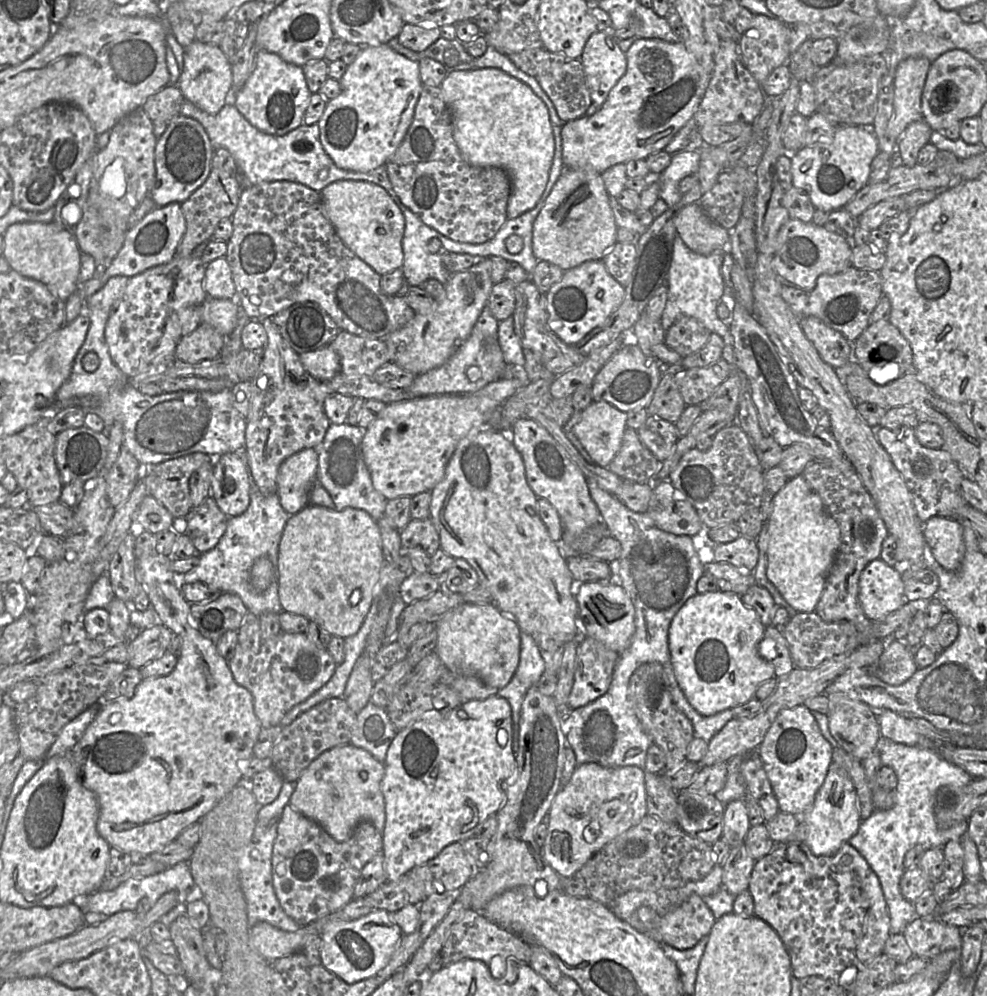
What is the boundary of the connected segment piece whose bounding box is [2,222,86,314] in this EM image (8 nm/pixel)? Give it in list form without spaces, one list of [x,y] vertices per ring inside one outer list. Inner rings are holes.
[[[21,222],[10,225],[3,235],[2,256],[12,270],[42,282],[64,302],[74,293],[81,301],[81,314],[84,313],[86,296],[82,286],[78,287],[82,253],[71,230],[54,222]]]

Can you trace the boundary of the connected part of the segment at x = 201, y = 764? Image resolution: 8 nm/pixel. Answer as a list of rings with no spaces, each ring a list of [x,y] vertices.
[[[157,554],[146,558],[136,558],[135,577],[148,595],[150,606],[155,610],[159,623],[166,626],[182,640],[182,652],[178,657],[173,671],[166,676],[146,678],[138,684],[135,694],[131,698],[119,697],[109,702],[101,702],[101,708],[96,717],[84,732],[82,738],[73,747],[70,757],[75,766],[82,785],[92,791],[99,805],[97,821],[98,833],[107,841],[110,847],[121,849],[129,854],[151,855],[161,851],[169,843],[176,840],[178,835],[188,826],[201,819],[211,811],[235,786],[243,782],[242,767],[253,754],[253,747],[262,729],[261,723],[254,712],[252,694],[233,678],[228,662],[216,649],[216,644],[202,636],[191,621],[190,606],[180,590],[178,576],[169,566],[169,558]]]

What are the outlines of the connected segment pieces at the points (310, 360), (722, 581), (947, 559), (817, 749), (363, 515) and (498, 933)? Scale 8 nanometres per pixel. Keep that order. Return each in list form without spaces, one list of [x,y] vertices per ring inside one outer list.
[[[328,346],[300,354],[306,371],[321,382],[328,382],[341,371],[339,356]]]
[[[711,561],[704,565],[704,573],[711,574],[718,584],[718,590],[731,591],[743,595],[750,586],[755,584],[752,573],[742,571],[726,563]]]
[[[935,516],[923,524],[923,533],[930,552],[948,571],[957,571],[965,554],[964,527],[956,518]]]
[[[804,704],[782,710],[767,731],[758,751],[779,810],[801,817],[812,806],[833,762],[833,748],[822,735],[812,711]]]
[[[314,504],[291,515],[283,531],[278,552],[278,594],[282,610],[305,616],[342,639],[356,634],[373,603],[373,590],[383,563],[381,533],[377,521],[362,509],[337,511]]]
[[[468,909],[452,926],[450,934],[442,946],[440,956],[444,966],[463,959],[480,960],[489,966],[491,965],[490,959],[494,956],[501,956],[504,959],[514,958],[518,963],[528,964],[531,953],[530,945],[519,935],[499,927],[486,919],[482,913]]]

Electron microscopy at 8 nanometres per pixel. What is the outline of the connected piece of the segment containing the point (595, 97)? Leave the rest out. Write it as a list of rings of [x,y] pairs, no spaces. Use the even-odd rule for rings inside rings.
[[[598,30],[587,40],[580,60],[591,102],[600,107],[610,90],[625,74],[626,54],[617,44],[611,31]]]

